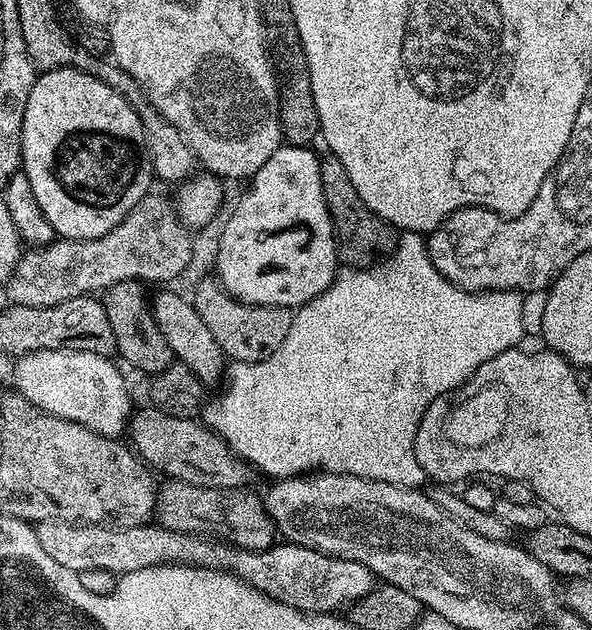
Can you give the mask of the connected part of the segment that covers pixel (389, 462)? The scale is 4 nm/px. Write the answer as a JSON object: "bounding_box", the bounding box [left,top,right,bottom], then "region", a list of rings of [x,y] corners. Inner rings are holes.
{"bounding_box":[208,233,522,489],"region":[[[410,233],[405,236],[406,239],[402,243],[402,252],[399,253],[395,259],[390,259],[387,263],[383,261],[375,262],[373,265],[359,267],[357,269],[346,269],[335,278],[330,286],[326,287],[314,299],[309,299],[307,303],[303,303],[301,307],[293,312],[294,320],[292,321],[292,329],[288,329],[288,337],[284,337],[284,345],[280,345],[280,349],[276,349],[276,353],[272,353],[272,357],[268,357],[264,361],[256,361],[255,363],[239,363],[237,361],[231,362],[228,367],[228,379],[230,375],[230,384],[226,387],[226,392],[218,399],[218,404],[210,411],[210,419],[208,418],[209,426],[220,436],[222,440],[241,459],[245,459],[252,467],[256,468],[259,472],[264,471],[270,477],[293,477],[299,473],[309,472],[311,469],[321,469],[326,473],[337,473],[339,475],[358,475],[362,479],[375,479],[376,481],[384,481],[385,483],[395,483],[401,487],[412,487],[415,489],[423,486],[422,482],[427,482],[428,476],[425,469],[422,467],[422,462],[418,459],[418,451],[414,446],[416,445],[416,437],[418,436],[418,426],[424,417],[424,413],[428,409],[431,401],[449,393],[449,391],[456,391],[459,387],[470,382],[471,379],[477,376],[478,372],[482,370],[484,364],[492,361],[500,353],[517,348],[518,343],[522,339],[522,303],[517,299],[519,296],[514,293],[475,293],[472,291],[463,291],[462,288],[454,286],[435,270],[433,263],[427,255],[428,243],[421,234]]]}

